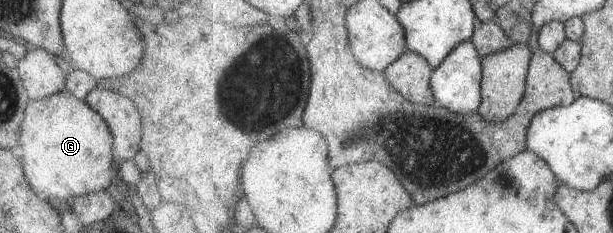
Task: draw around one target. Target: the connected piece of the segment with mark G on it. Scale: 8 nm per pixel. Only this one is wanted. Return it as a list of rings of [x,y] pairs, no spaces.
[[[66,89],[39,100],[27,100],[19,133],[20,161],[28,185],[42,199],[68,201],[93,191],[110,190],[112,177],[119,174],[111,152],[112,142],[110,130],[100,115]]]

